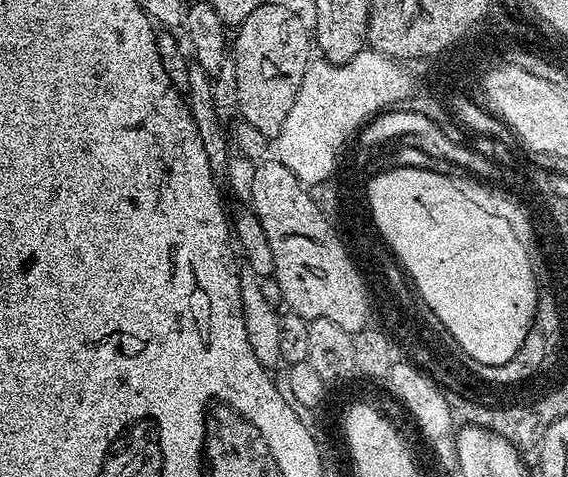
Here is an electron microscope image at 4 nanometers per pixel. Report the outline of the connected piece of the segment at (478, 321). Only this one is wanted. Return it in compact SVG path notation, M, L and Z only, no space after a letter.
M412 165L393 168L390 171L380 171L378 174L372 174L368 179L365 190L371 220L379 237L383 239L388 250L394 255L405 272L406 278L413 284L414 290L419 290L418 298L423 299L429 308L437 313L446 334L451 335L452 341L464 351L467 359L472 359L479 365L505 365L521 349L521 345L530 331L531 323L534 321L535 307L538 304L539 289L530 265L530 256L523 255L526 247L522 245L521 241L516 240L515 235L511 235L511 231L507 231L507 227L503 227L500 219L491 219L491 215L483 215L483 211L479 211L479 207L471 207L471 203L467 203L467 199L463 199L463 195L459 195L459 191L455 191L455 187L451 187L452 183L443 183L443 173L438 170L426 171L423 167Z

